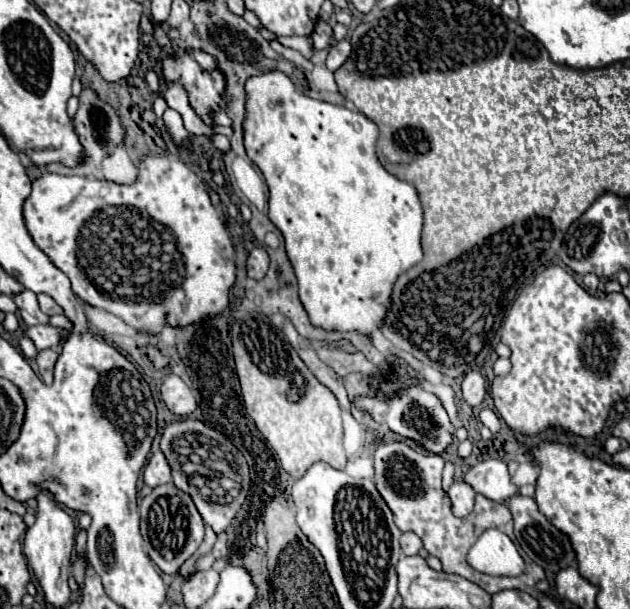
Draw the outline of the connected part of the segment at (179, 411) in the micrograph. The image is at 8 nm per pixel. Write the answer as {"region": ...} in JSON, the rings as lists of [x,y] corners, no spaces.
{"region":[[[169,374],[161,384],[161,396],[167,408],[177,416],[189,416],[197,408],[191,388],[175,374]]]}

